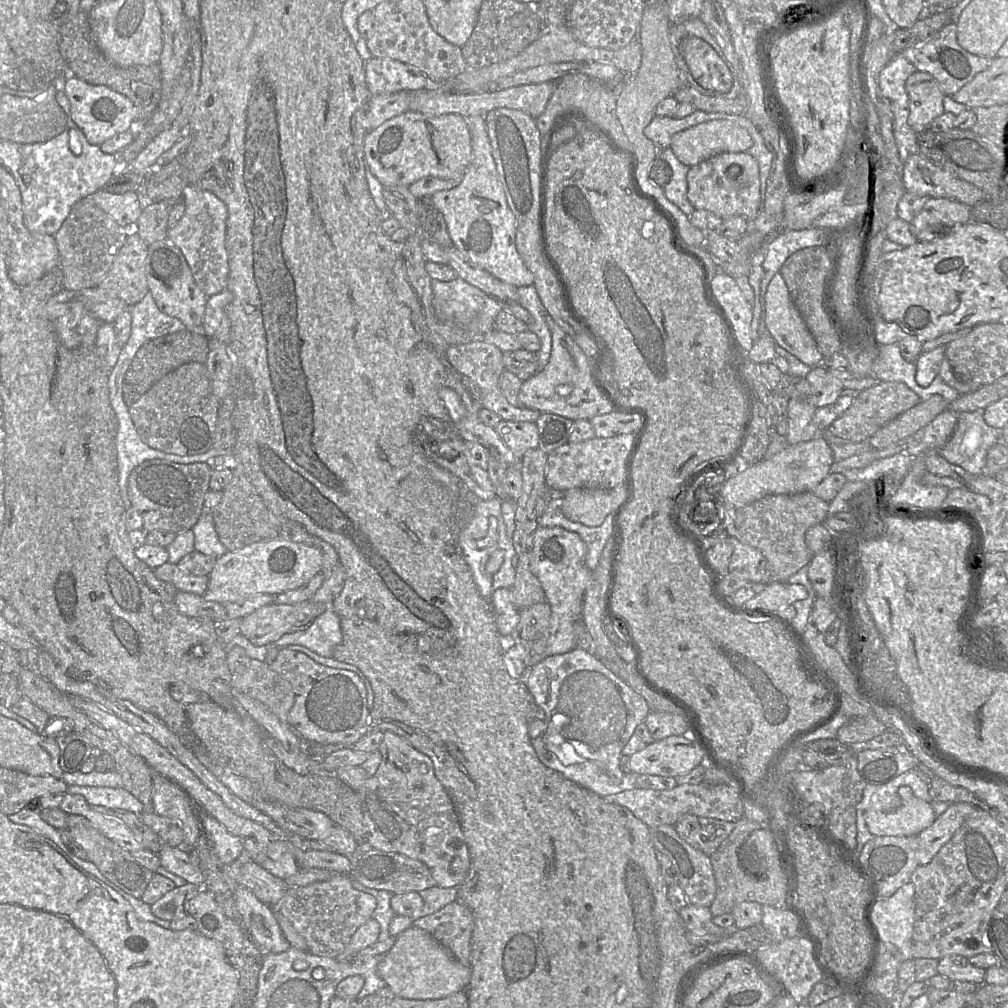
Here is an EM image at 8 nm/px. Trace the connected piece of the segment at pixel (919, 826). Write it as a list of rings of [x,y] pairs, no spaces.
[[[900,786],[901,805],[893,812],[867,810],[864,820],[873,836],[917,836],[936,816],[930,803],[917,798],[910,787]]]

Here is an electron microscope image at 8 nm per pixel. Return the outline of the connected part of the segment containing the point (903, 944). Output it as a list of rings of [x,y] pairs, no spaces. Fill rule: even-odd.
[[[909,882],[888,898],[878,898],[872,910],[880,943],[899,961],[912,959],[915,886]]]

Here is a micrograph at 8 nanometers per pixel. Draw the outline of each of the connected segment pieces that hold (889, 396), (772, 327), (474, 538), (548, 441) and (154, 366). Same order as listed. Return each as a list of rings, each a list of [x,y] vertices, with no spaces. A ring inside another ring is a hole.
[[[897,381],[880,382],[877,385],[860,391],[855,396],[851,406],[828,427],[836,437],[850,442],[862,442],[876,433],[876,431],[921,402],[918,395],[905,383]]]
[[[780,272],[771,279],[764,297],[765,327],[775,342],[810,367],[823,364],[823,354],[795,306]]]
[[[498,497],[490,500],[476,500],[472,515],[459,535],[463,557],[476,578],[478,574],[487,575],[485,566],[491,554],[497,549],[504,550],[504,562],[492,577],[492,593],[499,588],[511,588],[515,581],[516,569],[512,564],[512,557],[516,552],[511,540],[515,531],[514,525],[515,517],[513,511],[510,511],[508,501],[502,501]]]
[[[541,413],[536,421],[539,434],[538,448],[550,454],[568,442],[573,420],[552,413]]]
[[[202,330],[170,333],[145,343],[134,356],[123,382],[123,399],[130,407],[160,379],[188,362],[205,364],[209,353],[209,338]]]

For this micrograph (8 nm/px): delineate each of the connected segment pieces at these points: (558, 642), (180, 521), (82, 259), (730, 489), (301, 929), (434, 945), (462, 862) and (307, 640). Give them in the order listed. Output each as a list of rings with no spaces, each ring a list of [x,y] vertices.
[[[538,526],[529,551],[530,570],[538,578],[550,605],[550,632],[545,658],[564,654],[577,647],[575,623],[582,619],[583,599],[592,577],[586,565],[587,545],[575,532],[560,527]]]
[[[161,459],[147,460],[135,467],[128,478],[128,493],[131,506],[143,518],[142,529],[175,534],[192,529],[203,513],[212,472],[213,468],[208,463],[181,464]]]
[[[89,197],[77,201],[54,235],[60,254],[62,287],[68,290],[97,287],[111,269],[127,237],[136,233],[135,226],[119,225]]]
[[[822,435],[817,436],[809,441],[788,445],[769,459],[747,466],[724,483],[721,495],[727,503],[738,509],[768,495],[812,492],[830,474],[833,462],[833,452],[829,444]]]
[[[335,873],[326,881],[290,887],[278,902],[278,910],[305,939],[311,954],[335,958],[345,950],[356,930],[371,918],[376,904],[373,895],[352,886],[348,875]]]
[[[411,926],[399,936],[378,964],[377,973],[397,996],[411,1000],[441,999],[467,989],[470,966],[455,959],[426,930]]]
[[[389,730],[384,731],[378,751],[381,754],[381,763],[377,771],[357,791],[369,845],[383,852],[399,853],[421,861],[430,869],[436,886],[458,888],[469,872],[470,855],[455,808],[446,790],[435,776],[432,760],[416,750],[403,737]]]
[[[328,607],[305,630],[283,635],[272,644],[278,648],[301,645],[323,657],[332,657],[334,648],[342,640],[340,619],[335,611]]]

